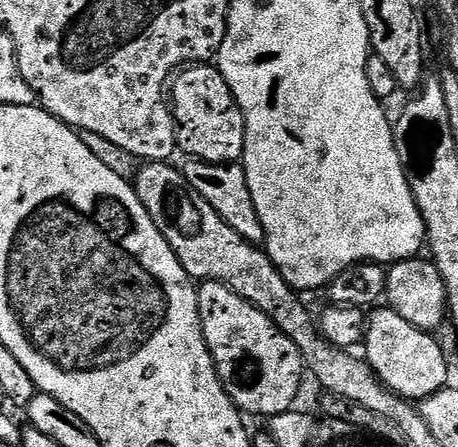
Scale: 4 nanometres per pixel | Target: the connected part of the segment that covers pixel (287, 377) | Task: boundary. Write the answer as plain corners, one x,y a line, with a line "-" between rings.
203,280
197,285
197,289
202,333
214,359
214,369
239,412
251,412
254,416
269,418
291,411
295,407
294,399
302,388
302,376
304,377
302,355
296,342
285,336
256,305
249,304
244,298
240,298
240,294
233,292
229,284
221,284
218,280

